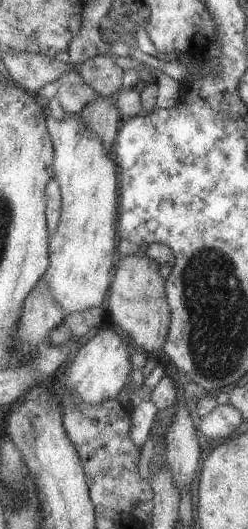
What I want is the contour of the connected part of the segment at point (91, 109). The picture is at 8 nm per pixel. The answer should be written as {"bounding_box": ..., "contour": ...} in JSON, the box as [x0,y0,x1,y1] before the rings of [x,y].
{"bounding_box":[79,95,124,151],"contour":[[[97,95],[79,111],[81,118],[93,132],[96,132],[103,146],[111,151],[116,134],[124,121],[115,106],[113,95]]]}

